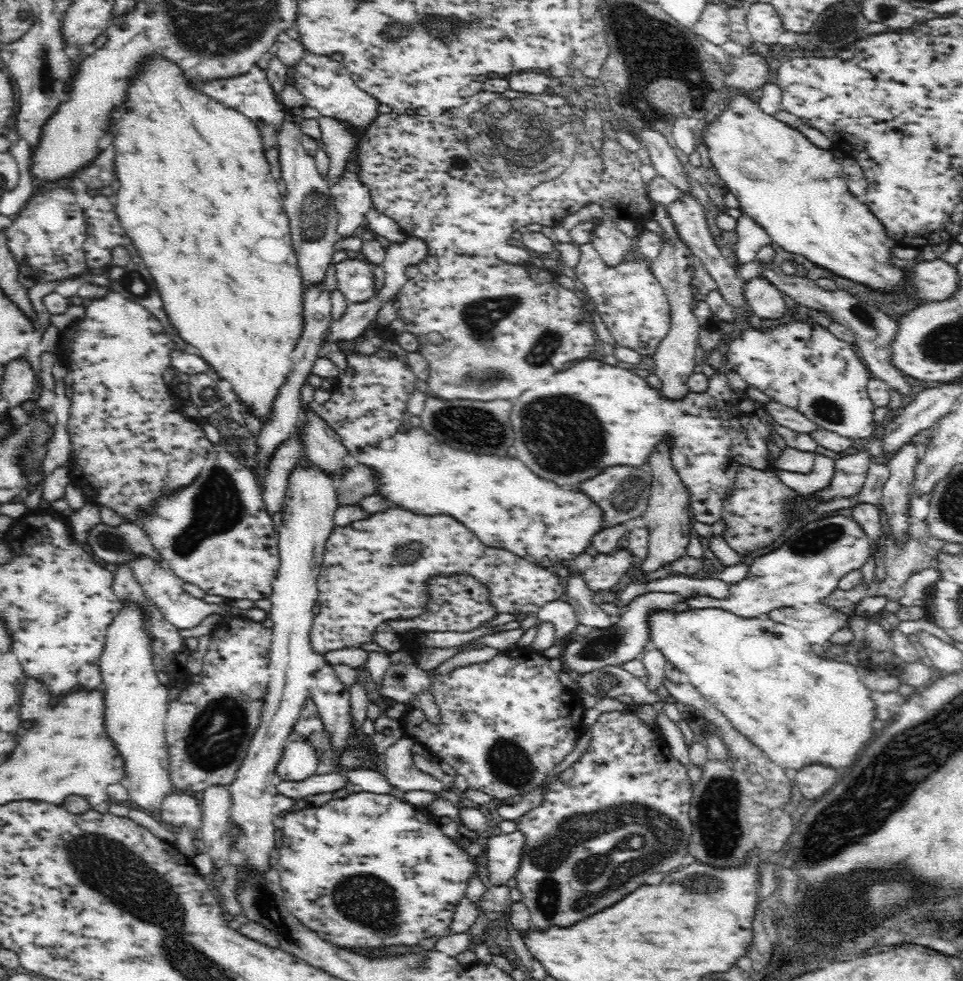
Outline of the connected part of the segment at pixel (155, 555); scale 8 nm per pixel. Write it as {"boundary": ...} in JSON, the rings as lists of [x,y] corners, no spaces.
{"boundary":[[[100,522],[90,530],[85,543],[90,552],[107,563],[122,565],[128,559],[145,556],[157,562],[164,570],[170,569],[140,523],[122,523],[110,528]]]}

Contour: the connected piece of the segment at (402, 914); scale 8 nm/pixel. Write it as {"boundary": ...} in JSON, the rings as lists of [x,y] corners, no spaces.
{"boundary":[[[351,789],[351,794],[344,798],[332,798],[320,808],[314,805],[307,805],[300,810],[288,811],[287,815],[280,819],[280,834],[282,842],[276,849],[278,858],[272,863],[272,867],[280,876],[279,885],[282,889],[282,900],[287,909],[301,920],[310,930],[316,931],[328,941],[336,942],[340,946],[397,946],[415,947],[420,945],[420,940],[424,938],[442,938],[451,933],[447,930],[451,919],[453,904],[462,896],[466,895],[468,878],[479,876],[481,872],[481,861],[466,853],[464,847],[458,842],[442,833],[438,823],[424,809],[416,807],[406,801],[402,801],[390,794],[376,794],[370,791],[355,792]]]}

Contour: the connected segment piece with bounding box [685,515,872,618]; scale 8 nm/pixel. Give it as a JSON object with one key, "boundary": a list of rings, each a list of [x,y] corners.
{"boundary":[[[842,515],[814,520],[802,524],[798,530],[786,538],[782,537],[778,548],[768,550],[768,554],[755,556],[748,562],[748,572],[740,582],[726,583],[728,598],[713,598],[693,594],[685,602],[691,608],[720,608],[744,618],[772,612],[784,606],[798,606],[802,602],[814,602],[828,598],[836,588],[836,578],[858,570],[868,562],[872,550],[871,539],[860,526]]]}

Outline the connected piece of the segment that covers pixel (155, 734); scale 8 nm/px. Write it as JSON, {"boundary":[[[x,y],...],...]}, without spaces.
{"boundary":[[[124,605],[118,616],[106,627],[105,643],[94,663],[101,678],[101,686],[98,689],[103,702],[103,731],[111,740],[117,755],[122,758],[124,778],[120,782],[128,790],[130,800],[140,805],[144,811],[159,810],[163,796],[177,790],[169,781],[167,764],[170,758],[167,757],[163,737],[166,707],[170,700],[166,696],[166,687],[158,682],[158,672],[154,670],[149,651],[149,636],[145,632],[143,614],[138,607]]]}

